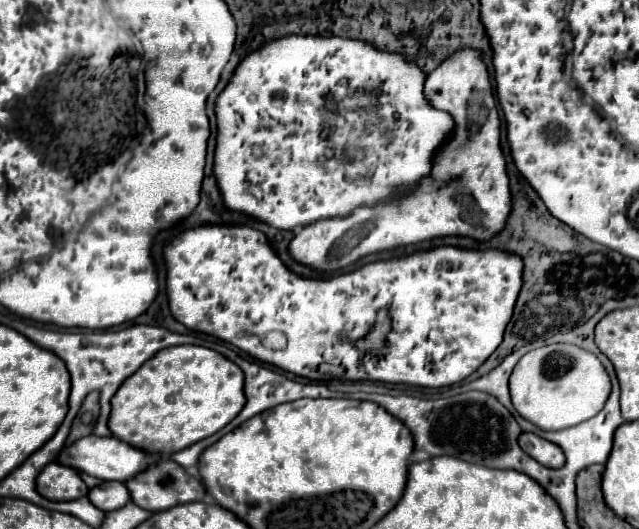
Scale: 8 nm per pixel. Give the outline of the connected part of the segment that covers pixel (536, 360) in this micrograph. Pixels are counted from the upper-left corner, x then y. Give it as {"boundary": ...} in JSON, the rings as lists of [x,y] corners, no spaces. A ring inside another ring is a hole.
{"boundary":[[[554,343],[528,351],[510,375],[516,411],[544,431],[560,431],[592,419],[606,403],[612,383],[600,359],[576,345]]]}

